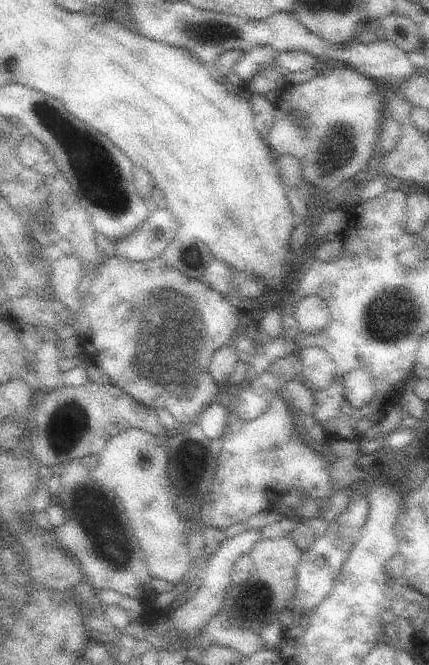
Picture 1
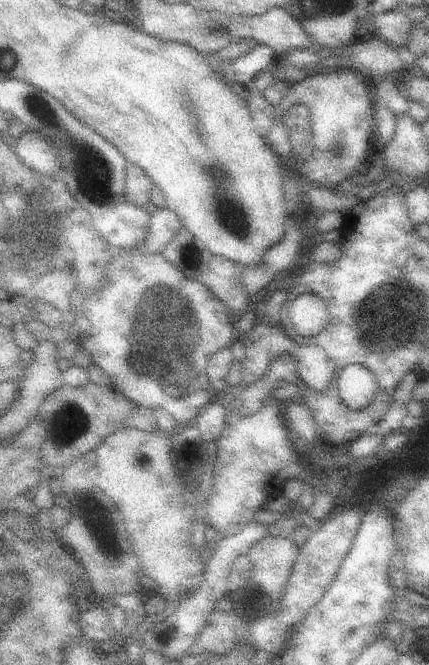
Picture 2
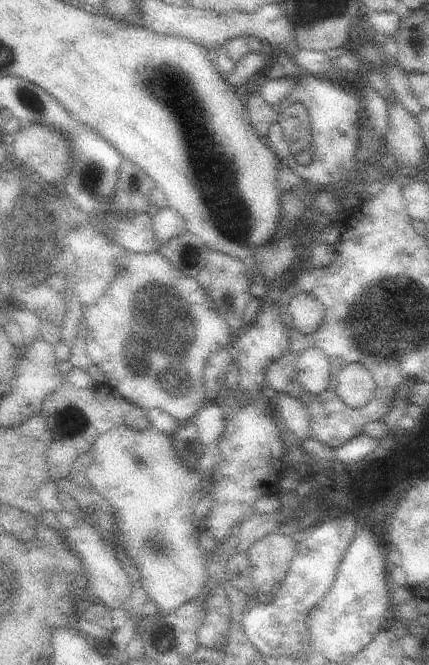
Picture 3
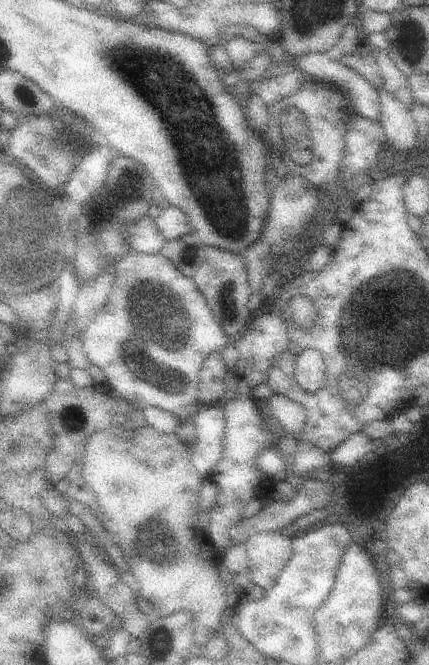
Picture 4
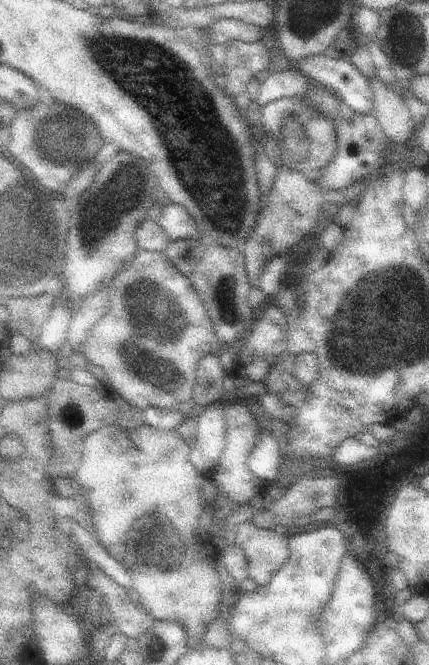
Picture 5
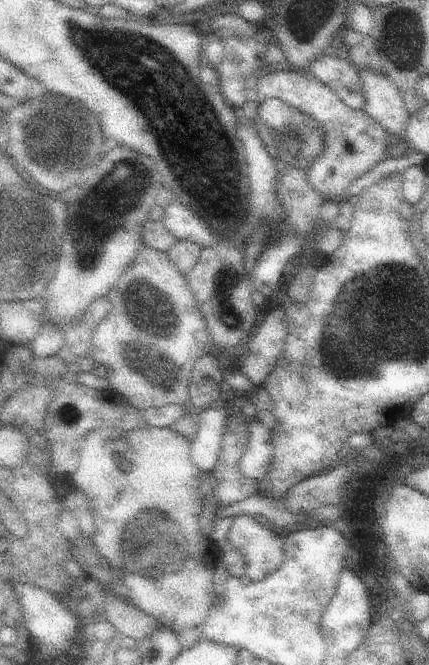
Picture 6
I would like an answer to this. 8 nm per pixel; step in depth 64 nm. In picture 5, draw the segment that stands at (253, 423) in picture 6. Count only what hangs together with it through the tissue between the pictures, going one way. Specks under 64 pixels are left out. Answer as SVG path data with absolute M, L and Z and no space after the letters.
M263 424L259 426L253 452L249 454L249 470L265 482L273 482L281 470L281 450L277 446L277 440Z

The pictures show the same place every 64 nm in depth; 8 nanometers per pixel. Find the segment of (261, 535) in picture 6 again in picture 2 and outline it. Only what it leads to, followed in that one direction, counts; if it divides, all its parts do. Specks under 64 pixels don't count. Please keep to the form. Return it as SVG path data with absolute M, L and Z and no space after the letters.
M271 534L255 542L247 554L253 564L253 586L259 590L259 594L269 596L275 606L277 596L283 596L283 592L287 590L297 554L299 548L293 544L291 538L275 538Z

